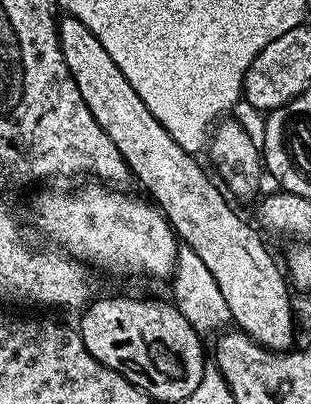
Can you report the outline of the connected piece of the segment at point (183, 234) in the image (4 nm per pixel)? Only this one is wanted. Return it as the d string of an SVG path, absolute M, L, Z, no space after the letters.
M62 17L57 23L57 35L63 60L67 64L67 72L71 72L75 88L79 88L79 96L83 96L83 104L91 108L95 124L99 124L99 128L103 128L103 132L111 136L111 144L119 148L119 156L123 156L123 160L129 165L130 175L146 190L144 193L165 215L174 234L203 260L204 267L211 272L227 300L232 325L269 350L288 351L292 347L289 345L293 342L293 302L289 299L291 286L279 262L277 267L276 260L269 255L264 240L260 238L262 235L258 227L248 226L243 222L233 212L232 204L225 200L226 191L218 186L211 174L209 179L208 172L197 163L198 159L179 148L175 140L171 140L171 132L167 132L167 128L163 128L163 124L159 124L159 120L151 116L151 108L147 108L147 104L143 104L143 99L139 97L139 92L135 92L135 88L127 84L127 76L119 72L115 60L111 60L111 55L104 50L103 44L95 40L95 32L91 32L87 24L83 24L77 18Z

